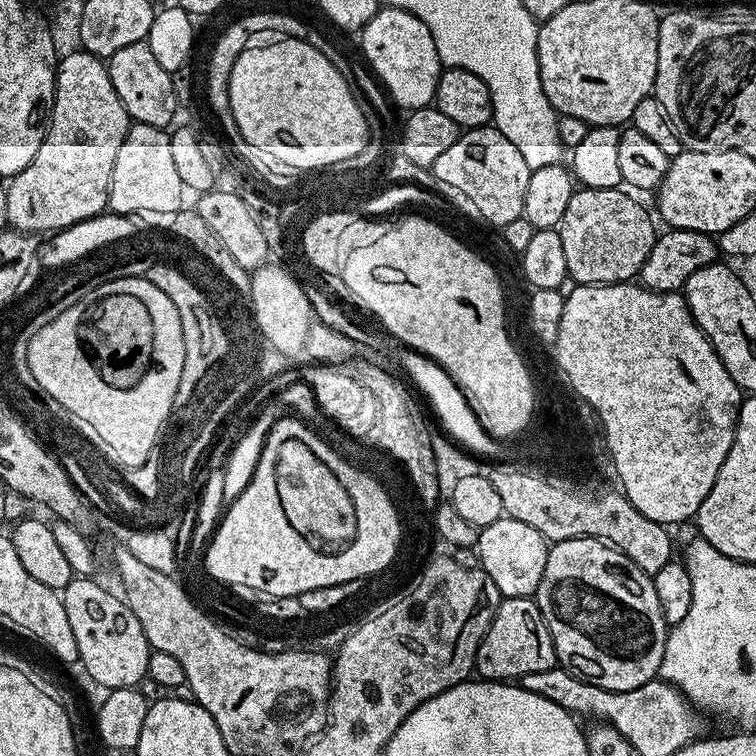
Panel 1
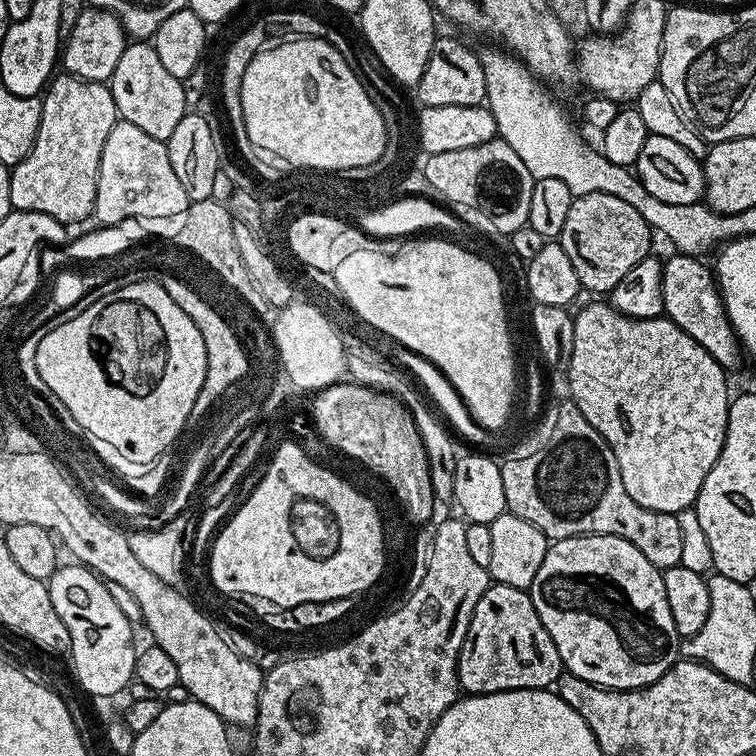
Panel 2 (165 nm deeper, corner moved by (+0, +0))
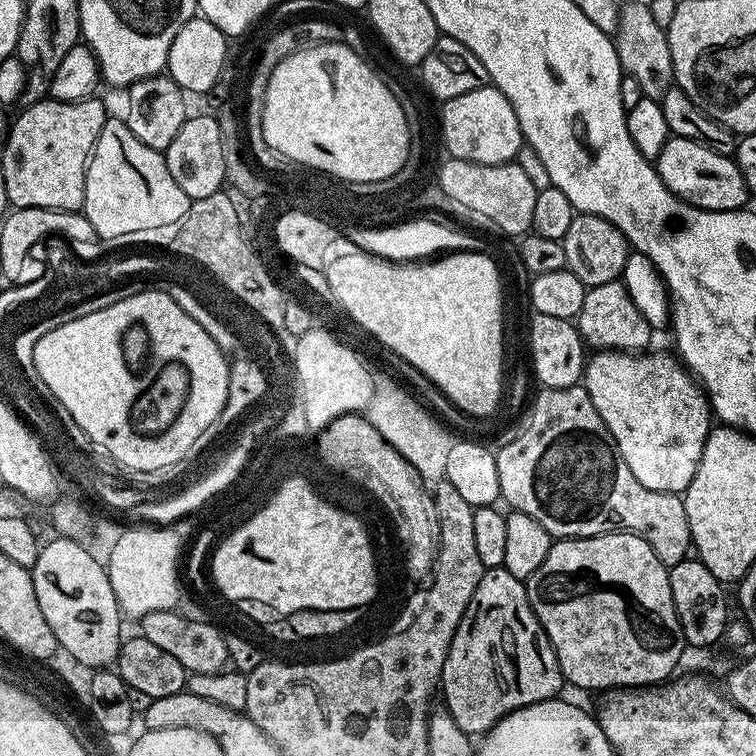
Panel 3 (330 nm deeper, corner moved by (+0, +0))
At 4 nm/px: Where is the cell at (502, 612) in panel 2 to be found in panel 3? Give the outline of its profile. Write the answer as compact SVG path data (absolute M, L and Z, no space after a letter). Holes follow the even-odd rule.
M503 567L485 568L478 582L478 590L474 590L474 598L470 598L470 606L466 606L466 614L462 614L462 622L458 622L458 630L446 654L440 675L442 696L444 692L443 707L452 715L454 722L458 722L462 731L483 734L490 731L501 718L520 708L559 697L560 687L565 687L565 684L556 651L552 649L544 627L528 601L525 581L514 578L514 574Z

